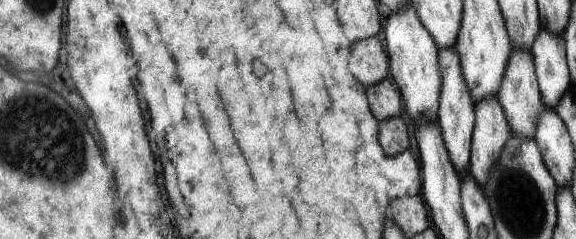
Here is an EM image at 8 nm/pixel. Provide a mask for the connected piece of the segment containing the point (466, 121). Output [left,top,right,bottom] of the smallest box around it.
[436,46,475,178]

